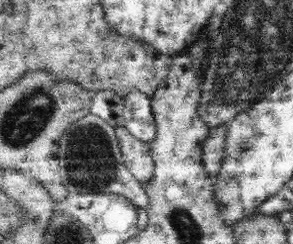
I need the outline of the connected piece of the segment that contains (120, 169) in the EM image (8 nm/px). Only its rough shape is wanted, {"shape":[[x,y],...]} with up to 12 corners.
{"shape":[[91,113],[57,154],[69,194],[115,193],[148,211],[114,126]]}

